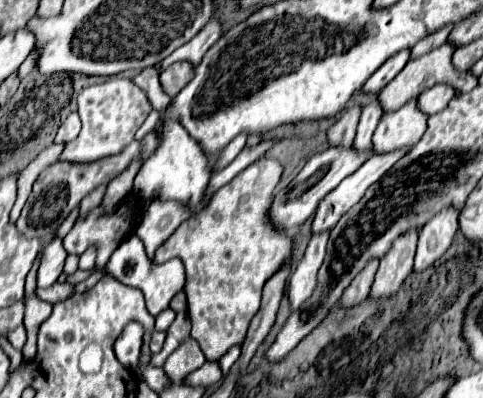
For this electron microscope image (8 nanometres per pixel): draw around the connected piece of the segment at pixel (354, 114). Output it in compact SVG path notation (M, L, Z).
M352 106L334 122L334 126L328 130L330 146L338 146L338 144L350 146L350 142L356 136L356 126L358 126L358 120L360 120L360 112L362 112L362 106Z

